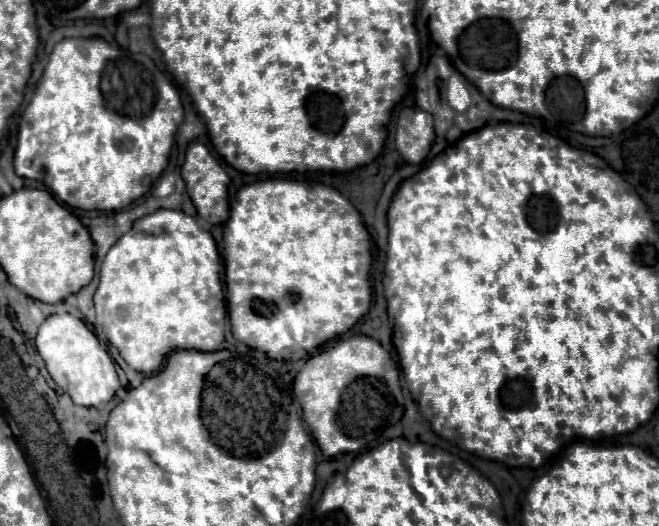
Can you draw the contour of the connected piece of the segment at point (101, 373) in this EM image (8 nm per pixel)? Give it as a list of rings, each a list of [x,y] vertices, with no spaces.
[[[69,313],[47,317],[39,327],[35,343],[53,381],[65,389],[77,405],[99,407],[101,403],[113,399],[115,391],[119,389],[115,363],[109,357],[107,347],[99,343],[99,339],[85,327],[81,319]]]

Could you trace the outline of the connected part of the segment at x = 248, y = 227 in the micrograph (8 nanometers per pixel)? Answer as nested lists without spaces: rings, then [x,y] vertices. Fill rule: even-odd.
[[[267,179],[244,185],[231,205],[223,243],[227,263],[225,283],[233,335],[237,341],[267,353],[271,359],[297,361],[301,359],[301,353],[313,353],[323,343],[347,333],[369,311],[369,233],[357,209],[330,186],[292,179]],[[253,299],[275,303],[277,317],[256,313],[252,308]]]

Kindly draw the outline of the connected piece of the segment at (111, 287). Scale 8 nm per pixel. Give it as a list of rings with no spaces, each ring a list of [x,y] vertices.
[[[159,209],[151,215],[145,215],[141,219],[137,219],[133,223],[133,229],[129,233],[125,233],[107,253],[103,265],[101,265],[101,281],[99,281],[99,287],[95,291],[95,311],[97,311],[97,323],[103,327],[107,339],[111,345],[115,345],[121,353],[121,357],[125,359],[125,363],[139,371],[139,373],[145,373],[145,375],[153,375],[161,369],[165,357],[171,353],[171,351],[177,351],[177,349],[197,349],[197,351],[217,351],[219,345],[224,341],[224,328],[225,319],[227,317],[227,302],[223,290],[223,284],[221,280],[221,272],[224,270],[224,263],[221,254],[217,249],[215,239],[213,235],[199,227],[197,221],[189,215],[185,215],[183,211],[173,211],[173,209]]]

